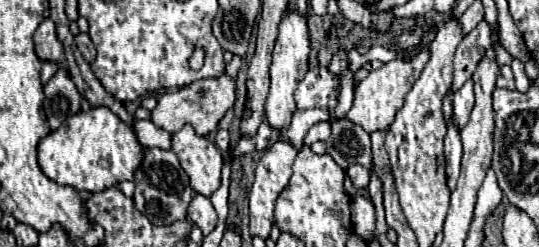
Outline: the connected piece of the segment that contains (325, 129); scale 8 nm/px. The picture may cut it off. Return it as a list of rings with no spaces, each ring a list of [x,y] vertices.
[[[319,122],[319,124],[315,124],[315,126],[309,130],[309,134],[305,136],[305,144],[309,146],[309,144],[313,144],[313,142],[317,142],[317,140],[325,142],[325,140],[329,138],[329,134],[331,134],[331,124],[329,124],[329,122]]]

